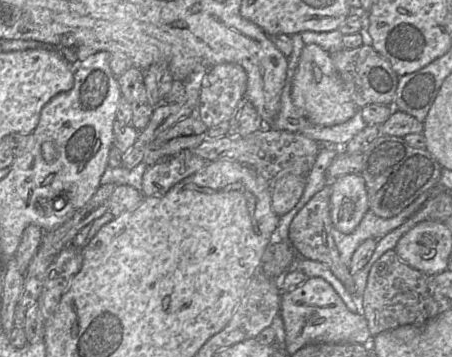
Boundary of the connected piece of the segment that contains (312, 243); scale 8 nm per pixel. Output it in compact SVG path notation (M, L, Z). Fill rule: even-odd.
M327 184L296 214L290 224L288 236L298 256L324 263L345 285L350 293L354 293L353 275L350 273L349 268L342 262L332 235L333 224L330 215L330 197L331 187L330 184Z

